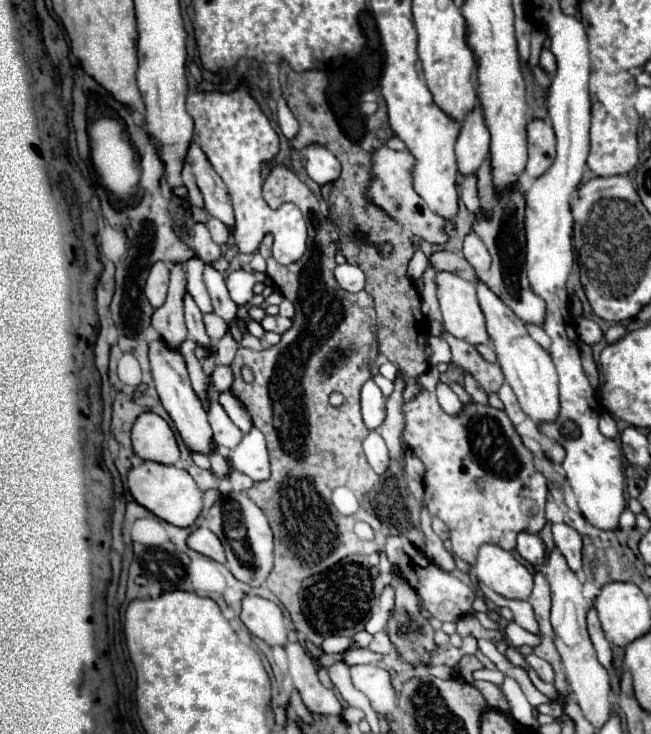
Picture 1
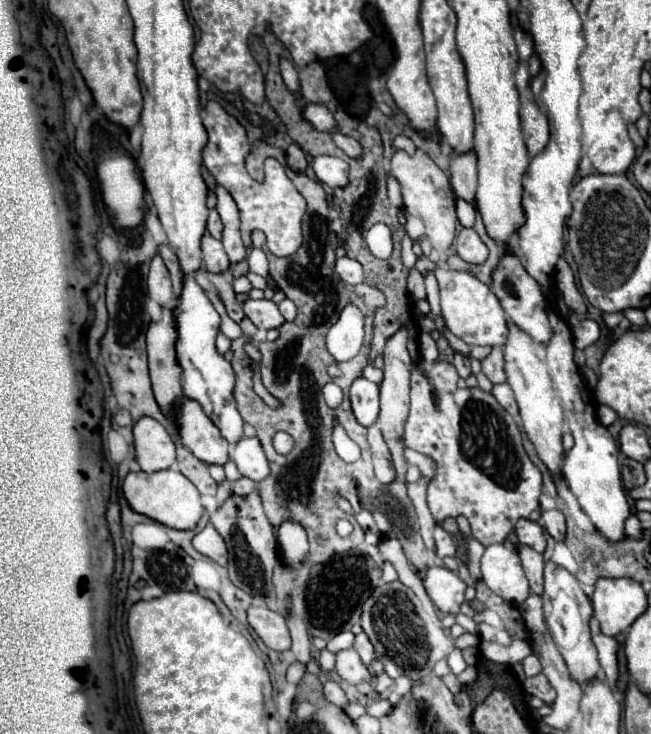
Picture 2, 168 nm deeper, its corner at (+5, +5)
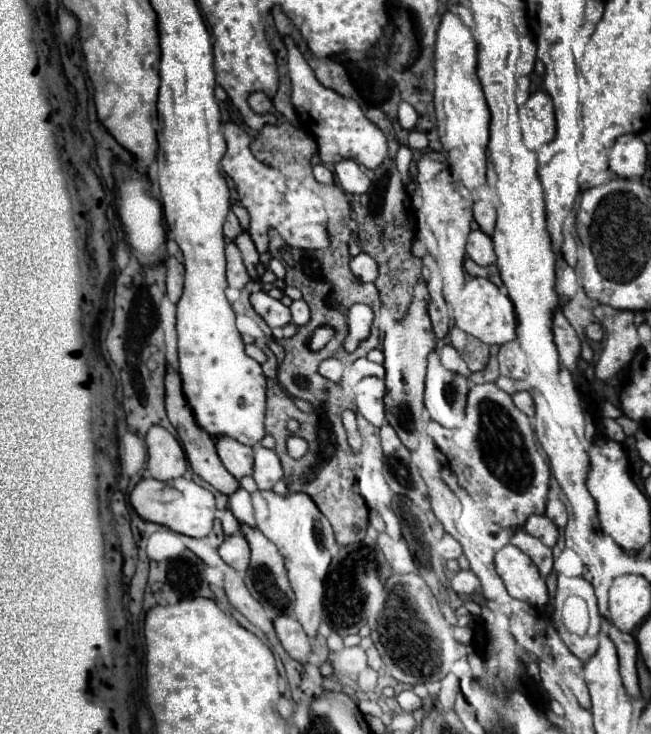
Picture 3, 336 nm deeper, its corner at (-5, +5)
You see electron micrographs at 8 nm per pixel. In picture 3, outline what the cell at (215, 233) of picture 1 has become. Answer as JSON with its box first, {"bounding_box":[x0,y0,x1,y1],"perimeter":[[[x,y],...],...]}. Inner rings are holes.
{"bounding_box":[224,211,242,241],"perimeter":[[[230,211],[230,213],[228,213],[228,217],[226,217],[226,223],[224,223],[224,235],[226,235],[230,241],[234,241],[240,233],[242,233],[242,229],[240,229],[238,217]]]}

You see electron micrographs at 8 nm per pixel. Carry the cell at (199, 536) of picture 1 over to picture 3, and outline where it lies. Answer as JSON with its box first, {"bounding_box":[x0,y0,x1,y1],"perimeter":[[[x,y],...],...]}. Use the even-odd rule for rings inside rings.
{"bounding_box":[218,533,250,573],"perimeter":[[[234,533],[234,535],[226,537],[218,551],[220,551],[220,557],[230,567],[234,567],[240,573],[244,573],[246,567],[250,565],[250,547],[248,547],[248,543],[246,543],[246,539],[244,539],[242,533],[240,535]]]}

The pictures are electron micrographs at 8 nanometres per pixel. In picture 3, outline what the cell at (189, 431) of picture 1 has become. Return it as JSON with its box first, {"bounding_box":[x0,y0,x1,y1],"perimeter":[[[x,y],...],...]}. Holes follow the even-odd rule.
{"bounding_box":[214,437,254,479],"perimeter":[[[218,437],[214,439],[218,455],[224,463],[224,467],[236,477],[242,479],[246,475],[254,473],[254,453],[252,447],[246,447],[230,437]]]}

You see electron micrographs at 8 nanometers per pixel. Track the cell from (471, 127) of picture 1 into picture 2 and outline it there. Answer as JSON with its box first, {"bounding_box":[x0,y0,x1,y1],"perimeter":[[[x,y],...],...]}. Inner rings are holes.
{"bounding_box":[450,149,476,205],"perimeter":[[[474,149],[468,155],[450,157],[450,183],[456,197],[462,197],[474,205],[476,195],[476,153]]]}

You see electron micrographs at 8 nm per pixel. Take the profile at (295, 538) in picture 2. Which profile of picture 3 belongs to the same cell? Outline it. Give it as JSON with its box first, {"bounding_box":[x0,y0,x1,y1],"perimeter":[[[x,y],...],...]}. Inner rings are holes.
{"bounding_box":[252,491,332,637],"perimeter":[[[256,491],[252,493],[252,505],[256,511],[258,529],[280,549],[282,557],[286,559],[286,571],[290,577],[290,585],[296,593],[296,619],[304,627],[304,631],[314,637],[318,625],[324,617],[322,597],[324,597],[324,577],[330,565],[330,551],[332,551],[332,533],[330,523],[326,517],[314,509],[314,501],[306,493],[286,493],[278,495],[274,491]]]}

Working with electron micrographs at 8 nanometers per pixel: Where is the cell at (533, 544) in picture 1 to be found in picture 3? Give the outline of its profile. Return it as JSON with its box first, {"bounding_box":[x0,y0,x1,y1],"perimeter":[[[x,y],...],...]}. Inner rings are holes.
{"bounding_box":[524,515,558,547],"perimeter":[[[530,515],[530,519],[526,521],[524,529],[526,529],[530,535],[538,537],[544,545],[548,545],[548,547],[554,547],[554,545],[556,545],[558,527],[556,527],[550,519],[546,519],[544,515]]]}

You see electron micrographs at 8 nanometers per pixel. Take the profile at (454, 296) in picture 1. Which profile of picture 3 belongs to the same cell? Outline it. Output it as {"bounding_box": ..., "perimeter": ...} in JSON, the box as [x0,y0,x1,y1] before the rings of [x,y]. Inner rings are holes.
{"bounding_box":[454,277,516,345],"perimeter":[[[472,277],[464,283],[464,287],[456,299],[456,305],[454,305],[454,321],[456,321],[456,327],[474,335],[476,339],[484,341],[486,345],[504,345],[504,343],[516,339],[514,305],[508,299],[508,295],[500,293],[500,289],[490,279]]]}

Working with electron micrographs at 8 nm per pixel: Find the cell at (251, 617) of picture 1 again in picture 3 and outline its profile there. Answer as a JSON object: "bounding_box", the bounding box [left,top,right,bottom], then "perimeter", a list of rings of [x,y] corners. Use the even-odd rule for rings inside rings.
{"bounding_box":[274,615,312,665],"perimeter":[[[278,615],[274,619],[274,629],[276,629],[276,635],[278,635],[280,643],[288,651],[288,655],[292,659],[300,661],[302,665],[306,665],[308,655],[312,651],[312,645],[310,645],[310,639],[308,639],[306,631],[302,629],[302,625],[288,615]]]}

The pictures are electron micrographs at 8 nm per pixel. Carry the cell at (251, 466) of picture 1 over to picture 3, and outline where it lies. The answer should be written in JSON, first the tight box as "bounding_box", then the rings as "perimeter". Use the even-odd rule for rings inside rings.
{"bounding_box":[252,443,282,489],"perimeter":[[[260,443],[252,447],[254,449],[254,481],[258,483],[258,489],[272,489],[282,479],[282,465],[274,451],[262,447]]]}

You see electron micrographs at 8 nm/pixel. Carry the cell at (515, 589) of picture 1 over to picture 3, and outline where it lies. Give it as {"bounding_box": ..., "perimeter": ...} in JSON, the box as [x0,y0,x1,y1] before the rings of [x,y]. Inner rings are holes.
{"bounding_box":[496,545,550,609],"perimeter":[[[506,545],[496,553],[496,571],[508,593],[532,607],[544,609],[550,601],[544,577],[532,559],[514,545]]]}

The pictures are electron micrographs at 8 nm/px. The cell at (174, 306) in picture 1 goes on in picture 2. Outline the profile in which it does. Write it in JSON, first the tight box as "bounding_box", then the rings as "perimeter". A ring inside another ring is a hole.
{"bounding_box":[146,307,182,415],"perimeter":[[[164,307],[162,309],[162,319],[150,323],[148,333],[146,333],[146,347],[148,347],[148,363],[150,363],[150,379],[152,379],[152,389],[154,397],[160,405],[160,409],[168,415],[172,411],[172,403],[182,399],[182,371],[176,359],[176,317],[174,311]]]}

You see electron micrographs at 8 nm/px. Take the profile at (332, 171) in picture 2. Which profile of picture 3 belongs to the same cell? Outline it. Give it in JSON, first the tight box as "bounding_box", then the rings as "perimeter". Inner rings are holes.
{"bounding_box":[334,159,370,193],"perimeter":[[[342,159],[340,163],[334,165],[334,173],[336,173],[336,181],[338,185],[346,191],[346,193],[366,193],[370,189],[370,179],[368,175],[362,171],[362,167],[352,161],[352,159]]]}

